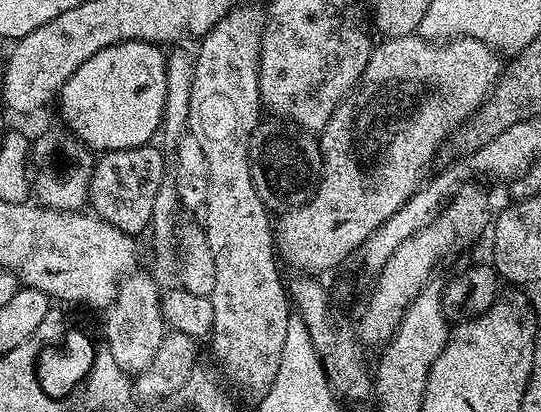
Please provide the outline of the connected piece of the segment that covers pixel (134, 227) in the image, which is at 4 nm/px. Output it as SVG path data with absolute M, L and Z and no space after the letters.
M154 145L132 147L126 151L106 151L93 164L93 176L89 182L88 206L97 218L115 225L124 235L137 237L141 230L148 228L153 222L155 196L159 193L162 183L167 179L167 159Z

